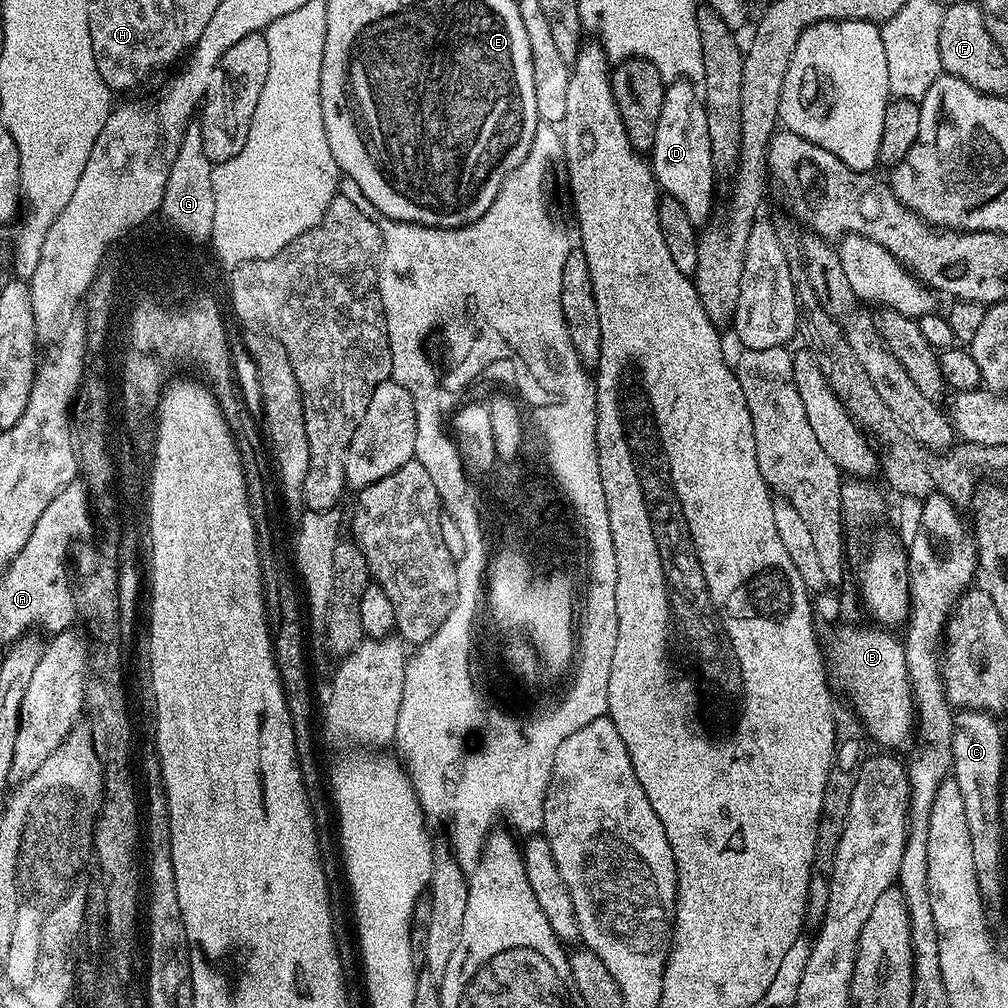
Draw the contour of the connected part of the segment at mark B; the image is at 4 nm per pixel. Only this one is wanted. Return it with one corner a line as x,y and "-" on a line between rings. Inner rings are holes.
878,627
874,632
840,632
840,636
831,636
840,644
844,660
852,660
852,672
848,672
848,664
840,664
844,672
836,672
836,664
832,664
832,673
828,676
840,680
840,694
860,715
863,731
885,744
888,747
885,749
896,750
892,748
902,747
914,736
914,695
903,643
888,632
891,631

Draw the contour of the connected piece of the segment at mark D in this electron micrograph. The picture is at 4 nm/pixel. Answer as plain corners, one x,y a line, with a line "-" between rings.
677,78
665,87
662,114
658,118
658,134
654,134
654,146
650,153
652,174
657,185
667,195
678,198
686,218
697,226
706,224
712,209
712,170
710,135
707,130
707,114
697,85

